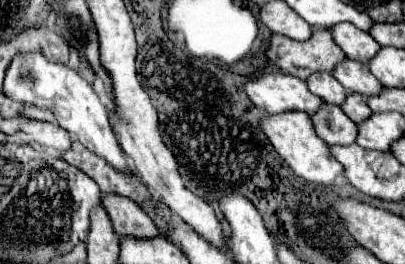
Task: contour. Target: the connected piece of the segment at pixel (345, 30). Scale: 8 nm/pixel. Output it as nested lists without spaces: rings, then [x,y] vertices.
[[[337,23],[335,27],[329,27],[329,31],[333,35],[333,41],[349,59],[367,63],[381,49],[379,43],[367,31],[361,31],[351,23]]]

